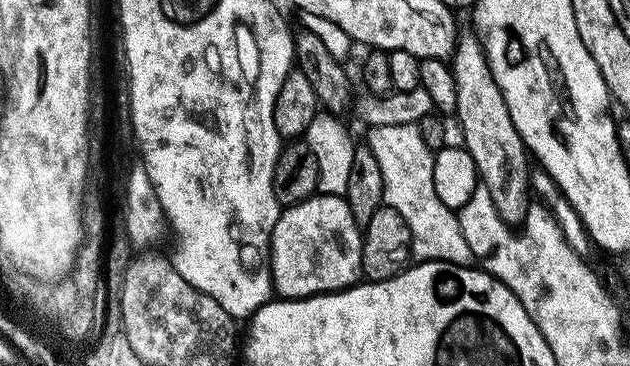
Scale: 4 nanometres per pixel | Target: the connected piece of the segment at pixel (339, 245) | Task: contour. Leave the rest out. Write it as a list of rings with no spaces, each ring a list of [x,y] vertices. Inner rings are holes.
[[[316,194],[299,204],[284,207],[279,213],[275,229],[271,231],[269,263],[274,291],[283,298],[306,298],[337,292],[360,283],[363,276],[363,233],[355,225],[352,205],[342,196]]]

